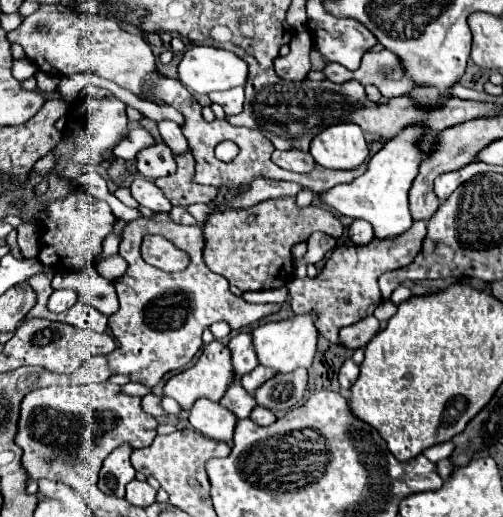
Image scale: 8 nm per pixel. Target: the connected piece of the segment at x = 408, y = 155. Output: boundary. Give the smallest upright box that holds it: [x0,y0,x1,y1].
[318,125,430,239]

